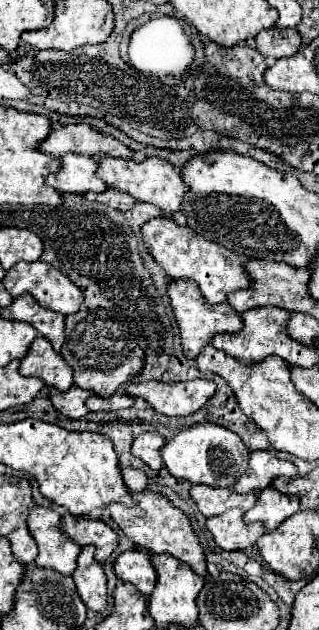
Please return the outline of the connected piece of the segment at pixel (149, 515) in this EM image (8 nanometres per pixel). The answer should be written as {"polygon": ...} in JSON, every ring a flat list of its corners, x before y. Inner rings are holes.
{"polygon":[[141,490,141,492,131,492,135,506,127,508,123,504,109,504,109,514,113,518,113,522,119,526,119,530,133,540,137,546,147,548,153,554,163,554,169,552,171,556,175,556,177,560,185,562,193,572,197,572,199,576,205,576,205,556,203,556,203,548,197,540,197,534,193,532,189,518,177,510,165,496,155,494,151,490]]}

